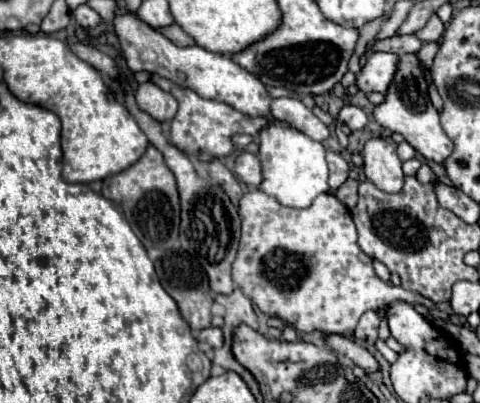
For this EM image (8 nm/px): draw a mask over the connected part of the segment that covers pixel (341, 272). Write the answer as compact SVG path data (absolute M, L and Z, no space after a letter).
M253 189L241 197L239 217L241 217L241 243L239 243L237 259L233 261L235 285L265 315L279 317L291 327L295 327L297 331L303 333L321 331L325 335L335 333L335 335L351 337L363 313L373 311L397 299L403 299L411 305L425 305L427 309L437 309L437 305L427 297L421 297L419 293L407 291L403 287L383 283L377 277L371 265L371 257L361 253L357 245L357 231L349 209L331 193L319 195L307 209L293 209L281 205L275 197L265 195L259 189Z

